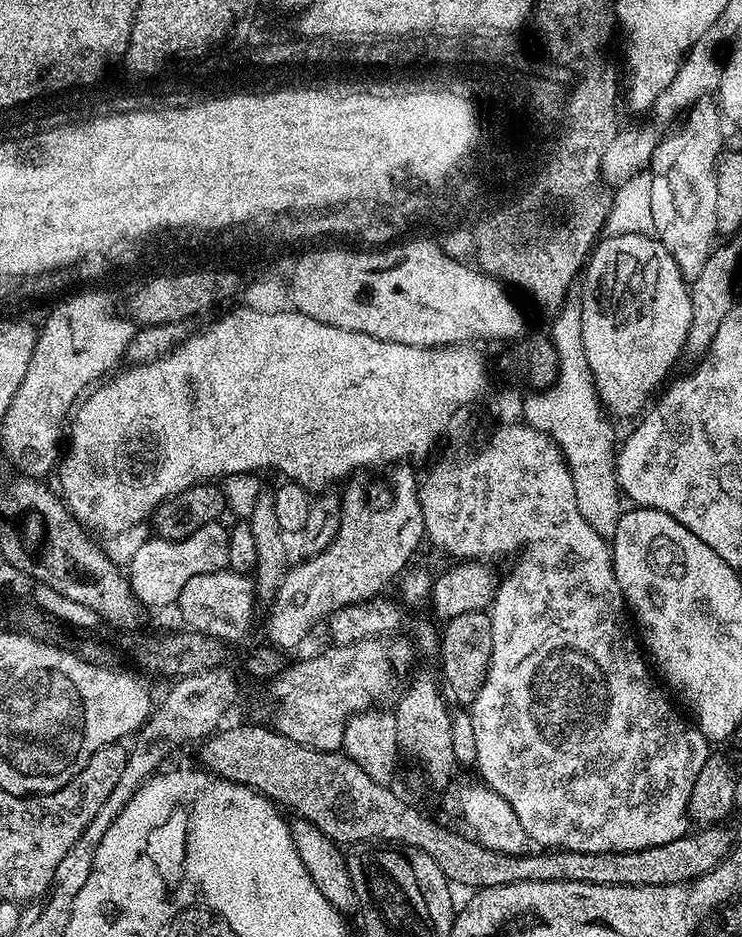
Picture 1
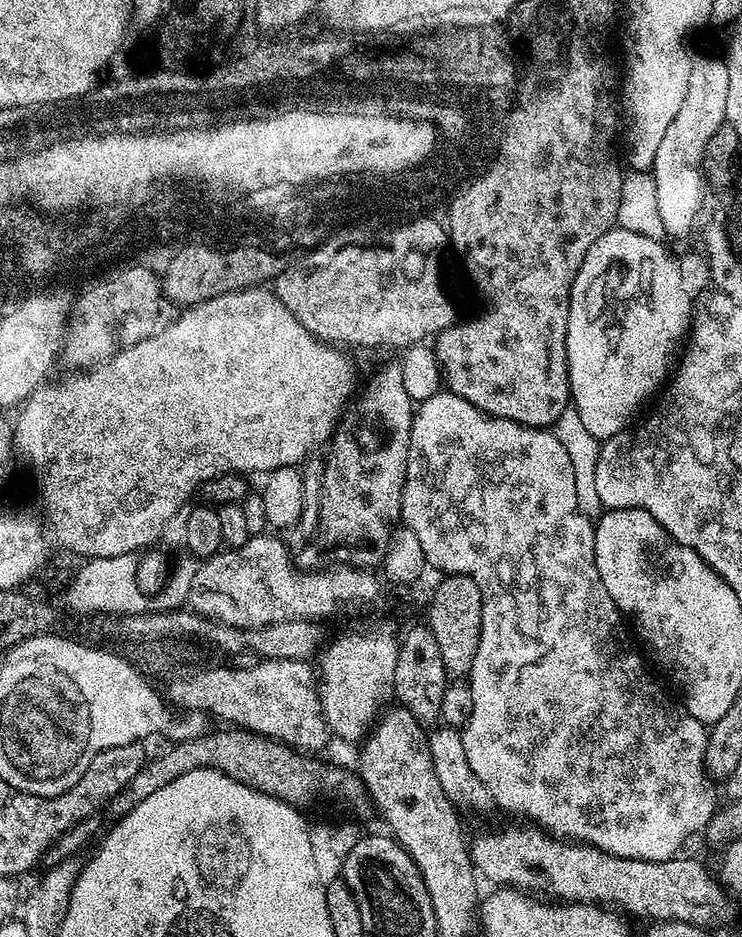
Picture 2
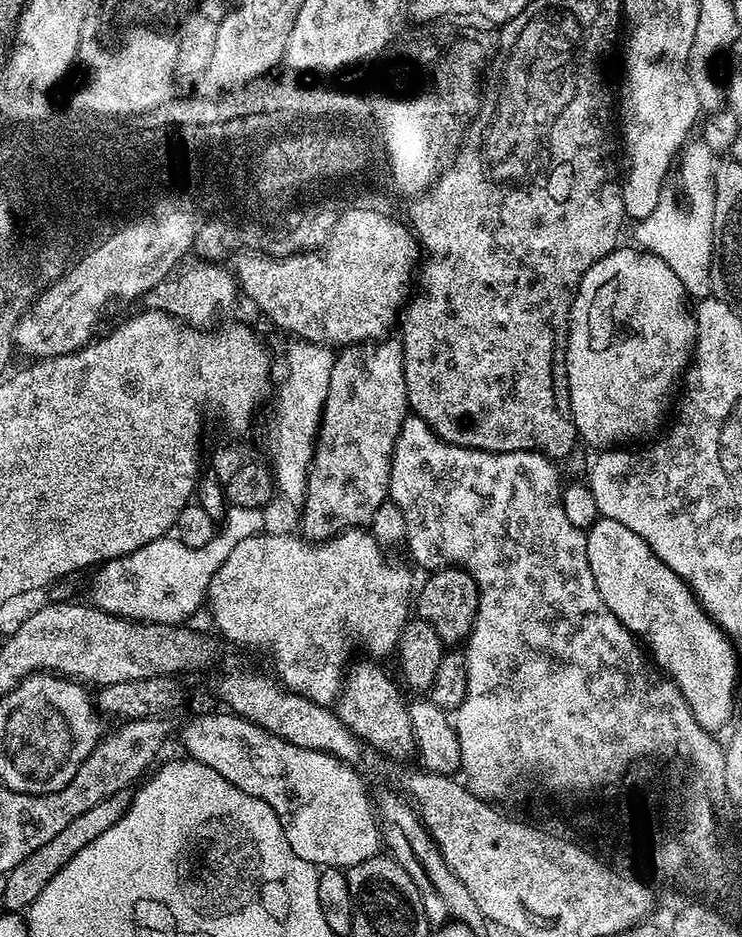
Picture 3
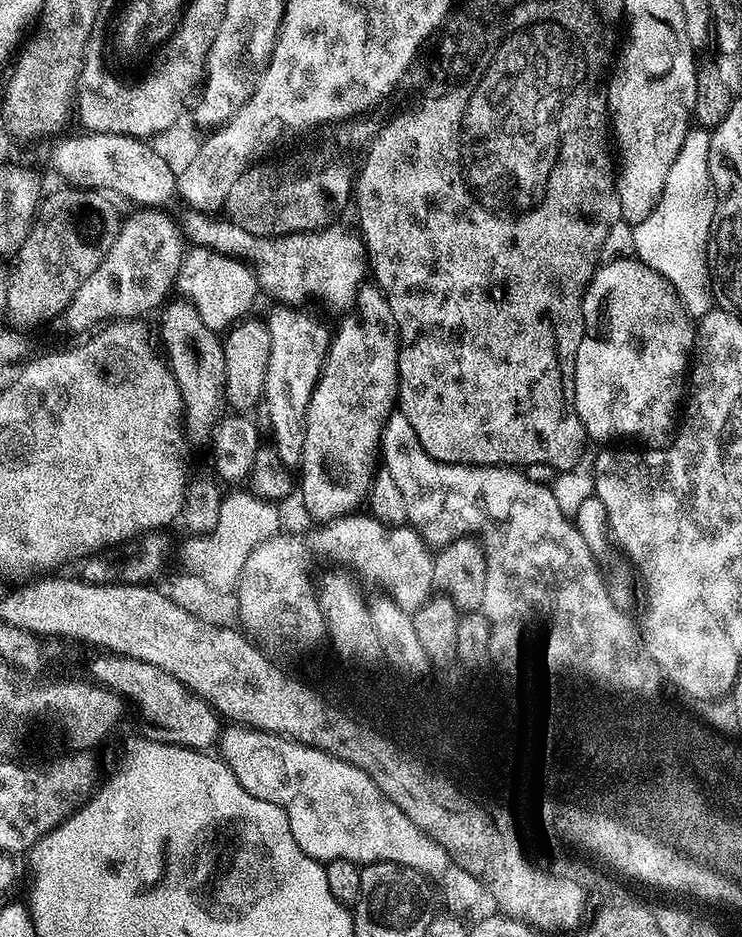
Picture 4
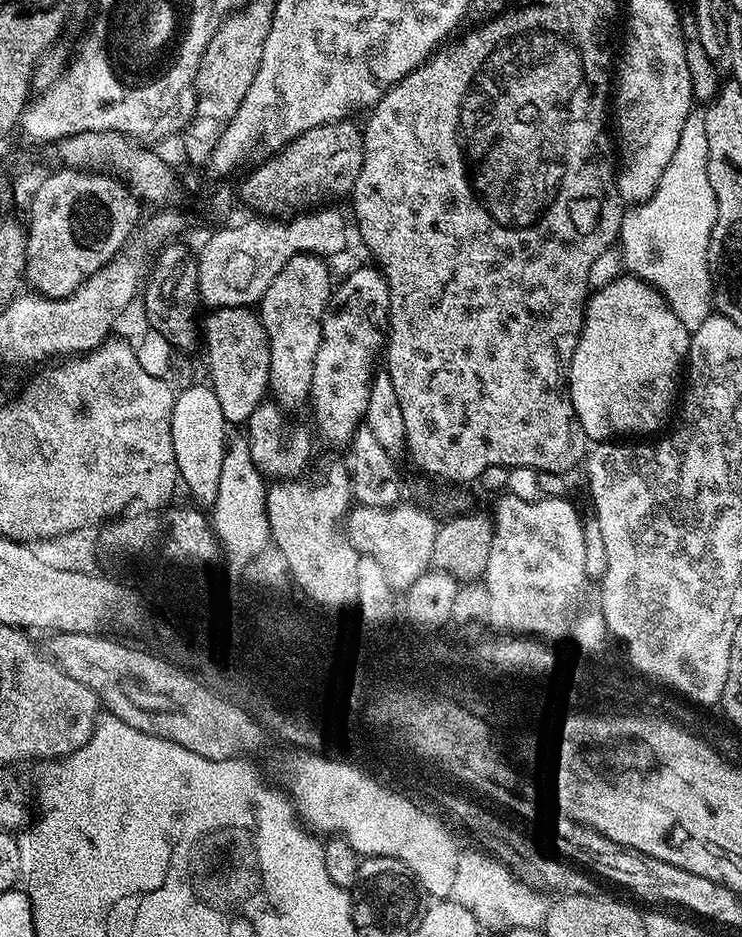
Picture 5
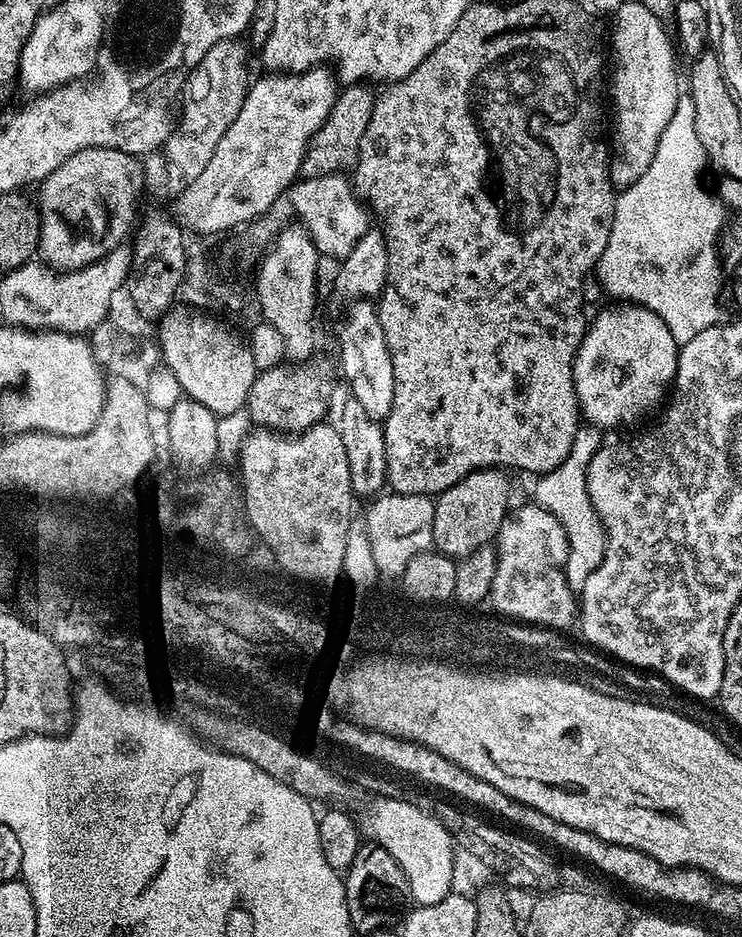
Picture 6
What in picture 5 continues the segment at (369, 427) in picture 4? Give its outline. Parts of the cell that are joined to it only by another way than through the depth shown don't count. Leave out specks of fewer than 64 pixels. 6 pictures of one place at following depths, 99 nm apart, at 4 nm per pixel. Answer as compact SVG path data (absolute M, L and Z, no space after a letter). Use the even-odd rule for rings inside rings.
M379 267L356 268L344 281L335 285L331 307L340 308L337 312L325 311L322 322L322 342L314 358L314 374L310 405L312 416L316 419L314 432L321 436L332 448L342 449L350 445L357 428L365 423L364 415L368 409L370 386L374 375L372 363L376 355L381 355L386 344L386 332L372 317L372 308L387 309L388 287L386 278Z

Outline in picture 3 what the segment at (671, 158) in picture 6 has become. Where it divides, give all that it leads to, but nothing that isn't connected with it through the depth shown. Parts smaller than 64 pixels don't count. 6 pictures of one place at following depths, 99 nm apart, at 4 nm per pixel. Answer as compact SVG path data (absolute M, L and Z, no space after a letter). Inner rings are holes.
M693 139L683 149L678 172L679 168L685 208L671 194L661 196L658 206L654 206L654 214L635 225L635 243L643 251L662 258L662 262L666 262L666 266L670 266L670 270L678 274L689 297L708 298L712 296L712 223L716 193L716 164L713 152L702 139Z

